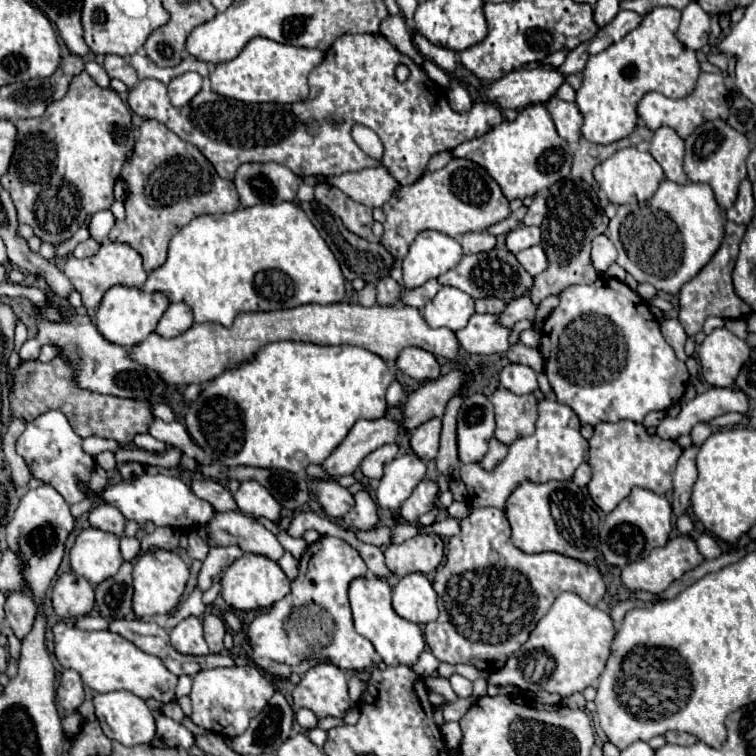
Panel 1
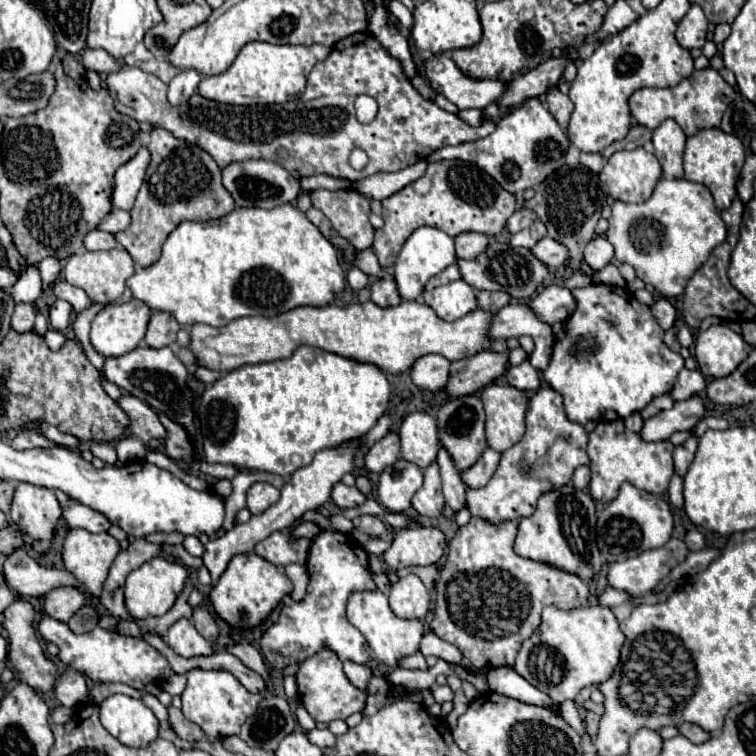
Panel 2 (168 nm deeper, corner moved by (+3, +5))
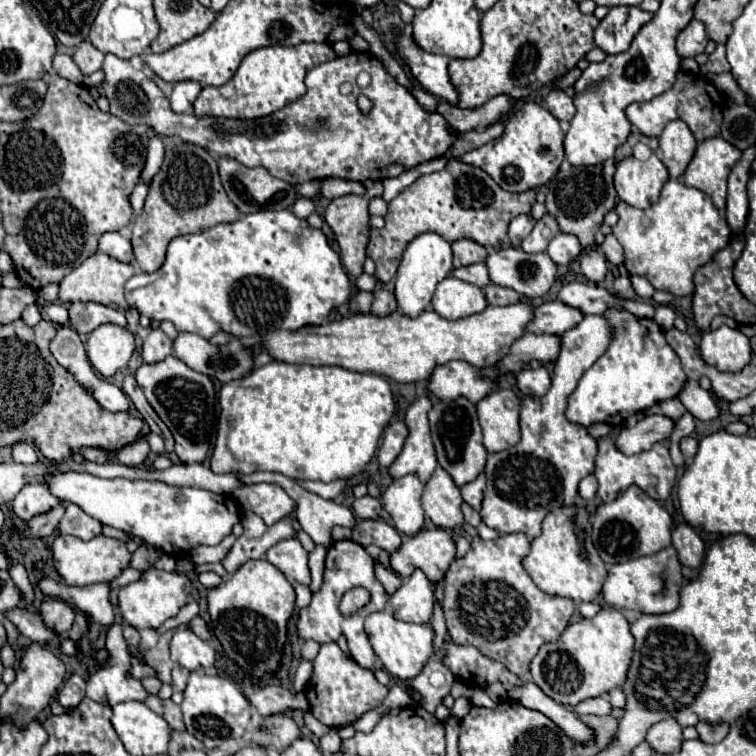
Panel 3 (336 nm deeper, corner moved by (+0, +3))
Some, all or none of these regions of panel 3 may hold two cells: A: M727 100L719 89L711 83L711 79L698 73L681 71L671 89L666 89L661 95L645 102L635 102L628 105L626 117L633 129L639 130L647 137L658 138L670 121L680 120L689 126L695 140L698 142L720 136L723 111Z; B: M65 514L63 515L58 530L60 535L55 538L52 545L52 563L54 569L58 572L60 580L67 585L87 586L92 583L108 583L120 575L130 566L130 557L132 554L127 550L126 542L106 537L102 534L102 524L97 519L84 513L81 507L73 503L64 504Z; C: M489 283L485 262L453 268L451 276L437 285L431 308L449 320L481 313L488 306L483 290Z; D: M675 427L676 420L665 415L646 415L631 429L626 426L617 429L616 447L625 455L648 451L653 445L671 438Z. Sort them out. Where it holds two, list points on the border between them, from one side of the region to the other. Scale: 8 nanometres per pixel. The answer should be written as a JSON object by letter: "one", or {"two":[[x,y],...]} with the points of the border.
{"A":"one","B":{"two":[[61,534],[71,534],[82,540],[89,540],[93,536],[101,534]]},"C":{"two":[[451,276],[474,284],[482,290]]},"D":"one"}

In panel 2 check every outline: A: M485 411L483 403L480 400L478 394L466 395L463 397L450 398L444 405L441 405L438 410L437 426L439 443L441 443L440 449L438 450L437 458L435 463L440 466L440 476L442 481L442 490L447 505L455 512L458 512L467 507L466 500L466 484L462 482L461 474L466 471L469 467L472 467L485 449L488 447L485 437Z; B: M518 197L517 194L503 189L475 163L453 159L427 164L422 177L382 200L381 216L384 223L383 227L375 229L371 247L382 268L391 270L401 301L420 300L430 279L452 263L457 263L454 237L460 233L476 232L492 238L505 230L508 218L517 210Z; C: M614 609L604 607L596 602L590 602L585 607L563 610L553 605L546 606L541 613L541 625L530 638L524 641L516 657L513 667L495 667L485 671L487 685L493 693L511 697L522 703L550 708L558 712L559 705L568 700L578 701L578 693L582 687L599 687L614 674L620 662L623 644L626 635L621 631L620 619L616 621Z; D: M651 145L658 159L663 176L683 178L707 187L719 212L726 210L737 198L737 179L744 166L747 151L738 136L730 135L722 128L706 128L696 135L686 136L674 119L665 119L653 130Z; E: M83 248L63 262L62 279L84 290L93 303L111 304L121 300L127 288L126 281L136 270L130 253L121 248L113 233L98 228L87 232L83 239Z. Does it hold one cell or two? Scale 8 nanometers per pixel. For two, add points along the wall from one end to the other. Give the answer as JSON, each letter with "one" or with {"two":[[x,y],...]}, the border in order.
{"A":{"two":[[440,446],[448,453],[454,466],[461,473]]},"B":{"two":[[453,238],[435,226],[420,226],[405,239],[391,269]]},"C":{"two":[[512,667],[529,682],[545,692],[558,705]]},"D":{"two":[[687,136],[682,156],[683,177]]},"E":{"two":[[120,248],[102,249],[84,249]]}}

